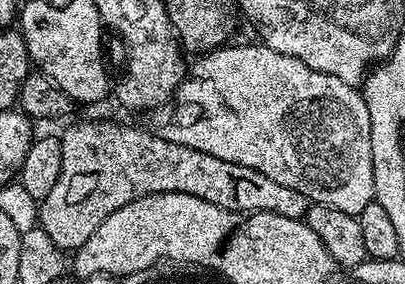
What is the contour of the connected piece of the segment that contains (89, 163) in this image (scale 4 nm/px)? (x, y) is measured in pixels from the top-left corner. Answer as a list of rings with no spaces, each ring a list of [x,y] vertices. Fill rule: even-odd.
[[[73,123],[65,132],[60,132],[63,165],[59,169],[59,181],[55,181],[51,193],[40,200],[39,225],[47,237],[59,245],[61,251],[76,252],[83,241],[87,241],[87,237],[91,237],[91,233],[95,233],[95,229],[99,229],[99,225],[103,225],[103,221],[115,213],[115,209],[155,193],[187,193],[191,197],[211,201],[211,205],[219,205],[228,211],[266,211],[292,219],[304,219],[305,212],[311,206],[303,193],[287,189],[287,185],[279,185],[279,181],[271,181],[271,177],[266,177],[264,173],[255,173],[255,169],[247,169],[247,165],[223,161],[211,153],[196,151],[161,135],[152,135],[141,127],[128,127],[125,123]]]

